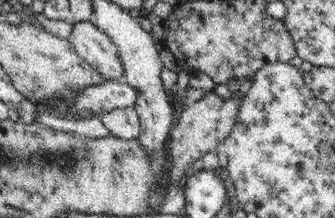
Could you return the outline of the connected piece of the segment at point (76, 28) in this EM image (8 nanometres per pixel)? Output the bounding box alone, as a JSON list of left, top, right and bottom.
[68,22,124,82]

